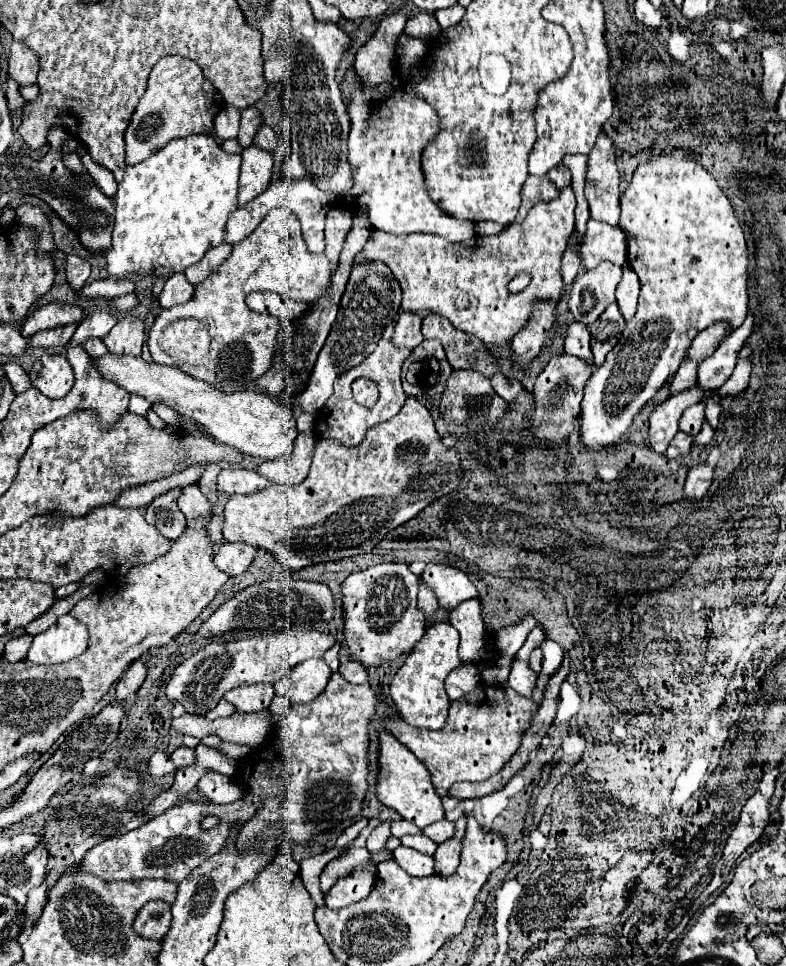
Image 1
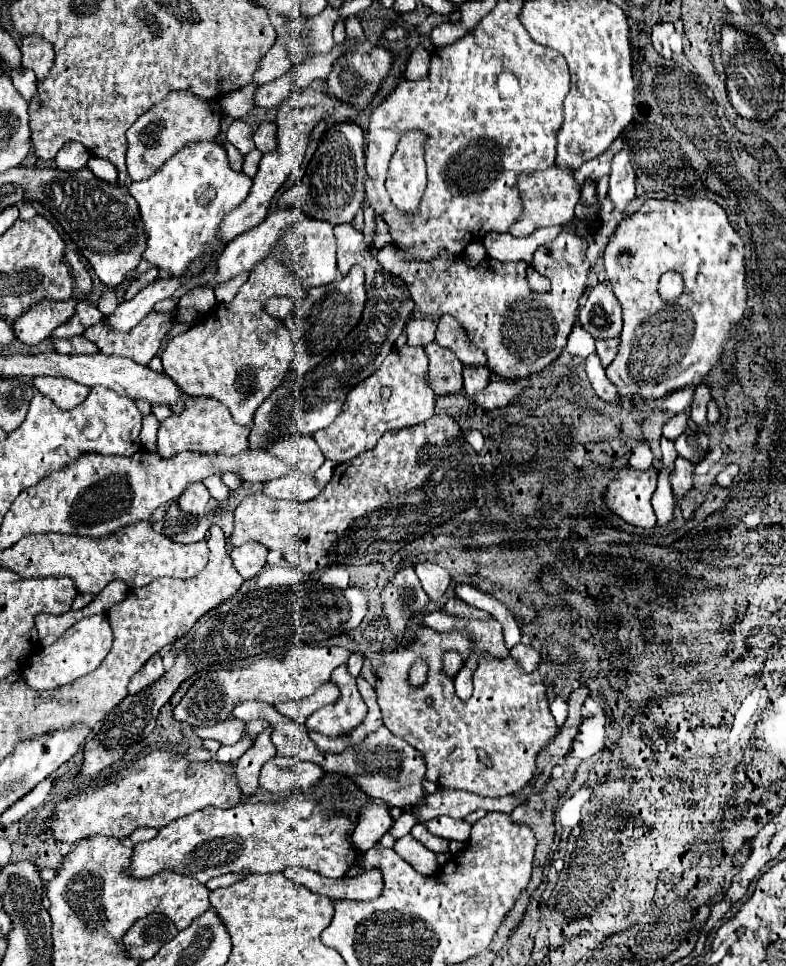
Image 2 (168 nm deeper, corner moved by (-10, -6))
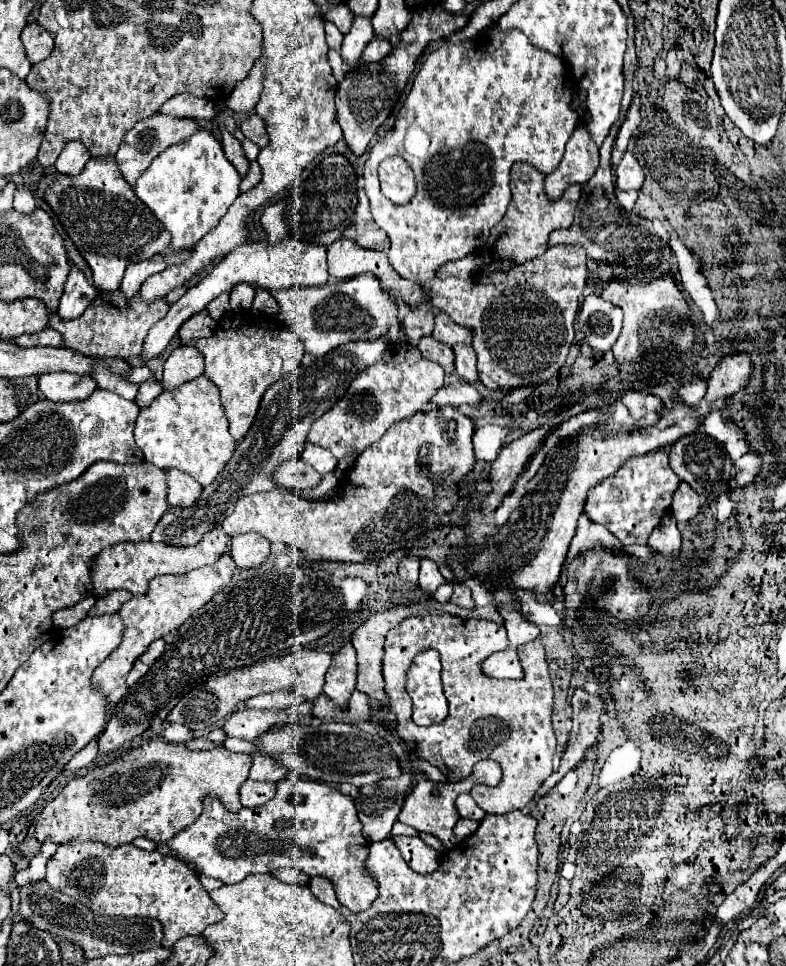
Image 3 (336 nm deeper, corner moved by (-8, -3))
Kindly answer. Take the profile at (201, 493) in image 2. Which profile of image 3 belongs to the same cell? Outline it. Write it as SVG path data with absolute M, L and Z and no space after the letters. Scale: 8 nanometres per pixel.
M180 470L166 472L166 486L168 486L168 504L174 508L192 506L200 498L200 490L202 490L202 486L192 476Z

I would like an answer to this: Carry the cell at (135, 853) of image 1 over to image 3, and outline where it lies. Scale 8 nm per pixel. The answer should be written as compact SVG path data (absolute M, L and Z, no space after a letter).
M286 776L282 782L278 782L276 796L272 800L268 800L264 806L242 808L238 814L226 812L218 798L207 796L203 801L202 816L196 820L196 824L182 830L166 844L174 852L178 852L180 860L192 862L198 872L218 878L224 884L242 882L250 874L266 874L278 868L298 868L308 876L328 878L336 890L338 902L352 912L368 910L372 906L372 900L376 900L378 896L378 884L366 868L368 840L362 836L362 824L358 820L354 800L350 796L344 796L334 786L300 776Z

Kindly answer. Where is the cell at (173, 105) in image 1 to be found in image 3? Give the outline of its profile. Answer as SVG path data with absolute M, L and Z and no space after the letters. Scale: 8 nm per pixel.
M154 114L146 120L140 120L122 140L118 152L116 152L116 162L118 162L118 168L124 176L124 180L134 186L136 180L142 176L142 172L152 164L152 160L164 152L168 146L172 144L178 144L182 142L184 138L192 136L194 132L198 130L198 124L194 120L188 120L188 118L174 118L174 116L166 116L166 114Z

